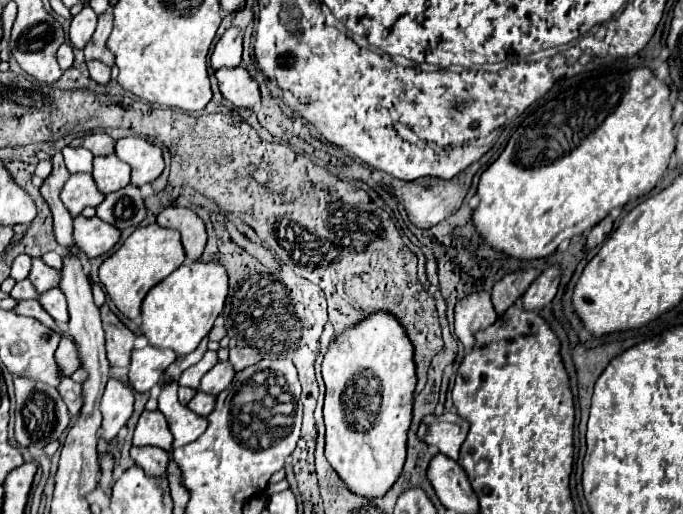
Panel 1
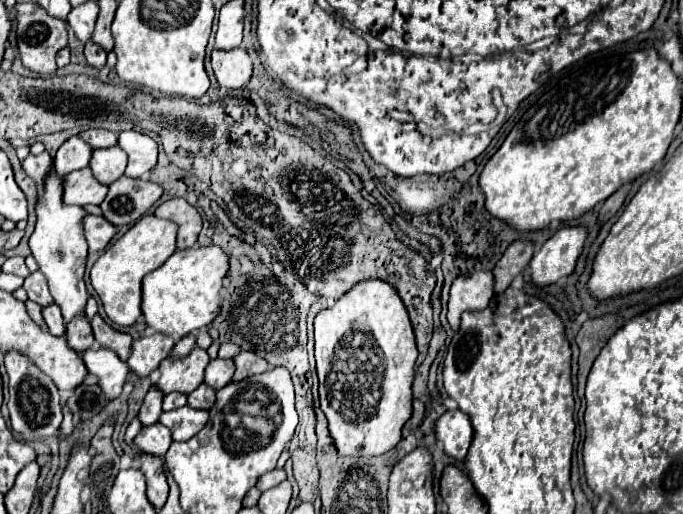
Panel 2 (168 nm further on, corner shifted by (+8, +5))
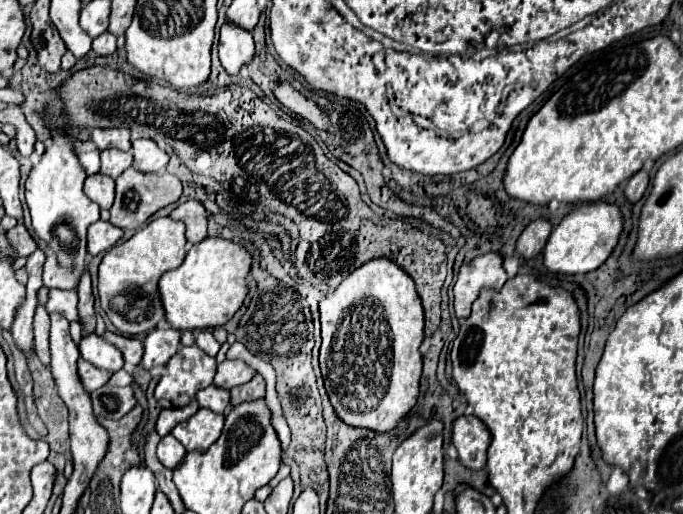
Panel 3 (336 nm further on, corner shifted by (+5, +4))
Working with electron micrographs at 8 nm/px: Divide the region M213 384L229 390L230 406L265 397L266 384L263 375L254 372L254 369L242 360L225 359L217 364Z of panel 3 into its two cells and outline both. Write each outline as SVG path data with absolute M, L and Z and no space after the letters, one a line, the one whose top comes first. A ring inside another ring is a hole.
M225 359L217 364L213 384L222 389L231 390L237 385L243 385L254 377L254 369L242 360Z
M255 372L254 377L243 385L237 385L229 390L231 393L230 406L238 405L244 401L257 400L265 396L265 379L263 375Z

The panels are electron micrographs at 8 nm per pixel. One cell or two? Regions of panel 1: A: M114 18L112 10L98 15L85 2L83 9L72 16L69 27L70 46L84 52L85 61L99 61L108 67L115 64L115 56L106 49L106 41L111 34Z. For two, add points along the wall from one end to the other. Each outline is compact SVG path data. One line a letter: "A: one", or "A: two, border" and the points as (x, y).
A: two, border (98, 15), (94, 30), (82, 49)

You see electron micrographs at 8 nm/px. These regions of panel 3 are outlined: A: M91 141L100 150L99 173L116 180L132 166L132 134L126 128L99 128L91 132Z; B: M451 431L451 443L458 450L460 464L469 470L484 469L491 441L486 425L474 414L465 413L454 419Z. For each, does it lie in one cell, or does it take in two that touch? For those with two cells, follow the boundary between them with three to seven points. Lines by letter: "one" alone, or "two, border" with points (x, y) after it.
A: two, border (129, 151), (110, 147), (100, 152)
B: one

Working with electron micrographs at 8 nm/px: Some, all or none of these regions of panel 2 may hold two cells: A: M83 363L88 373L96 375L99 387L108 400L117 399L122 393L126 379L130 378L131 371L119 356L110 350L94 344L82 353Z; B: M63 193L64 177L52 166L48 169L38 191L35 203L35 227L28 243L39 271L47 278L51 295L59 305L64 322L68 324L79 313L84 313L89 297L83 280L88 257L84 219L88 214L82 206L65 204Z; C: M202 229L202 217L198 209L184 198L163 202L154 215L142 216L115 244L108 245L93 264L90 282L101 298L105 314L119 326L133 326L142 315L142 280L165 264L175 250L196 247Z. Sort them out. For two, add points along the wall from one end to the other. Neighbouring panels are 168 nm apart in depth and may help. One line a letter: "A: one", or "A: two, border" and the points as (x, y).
A: one
B: one
C: two, border (153, 215), (171, 219), (177, 225), (175, 242), (177, 248)

